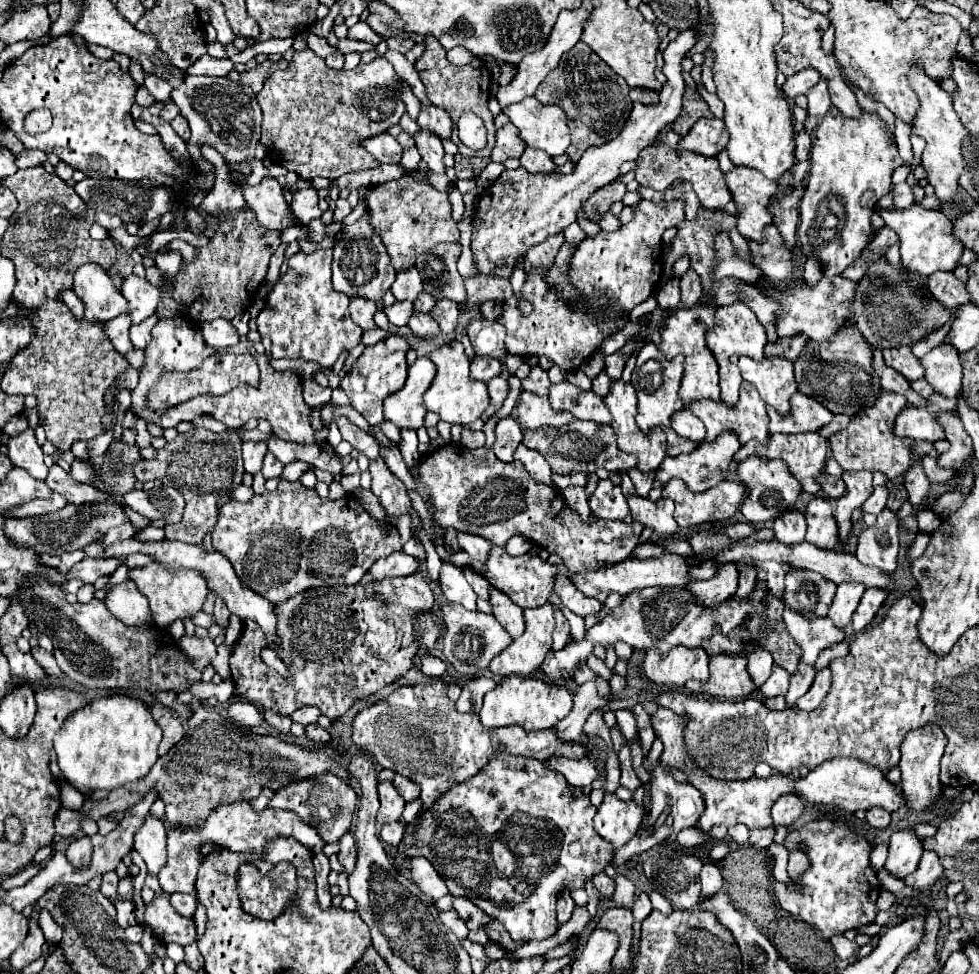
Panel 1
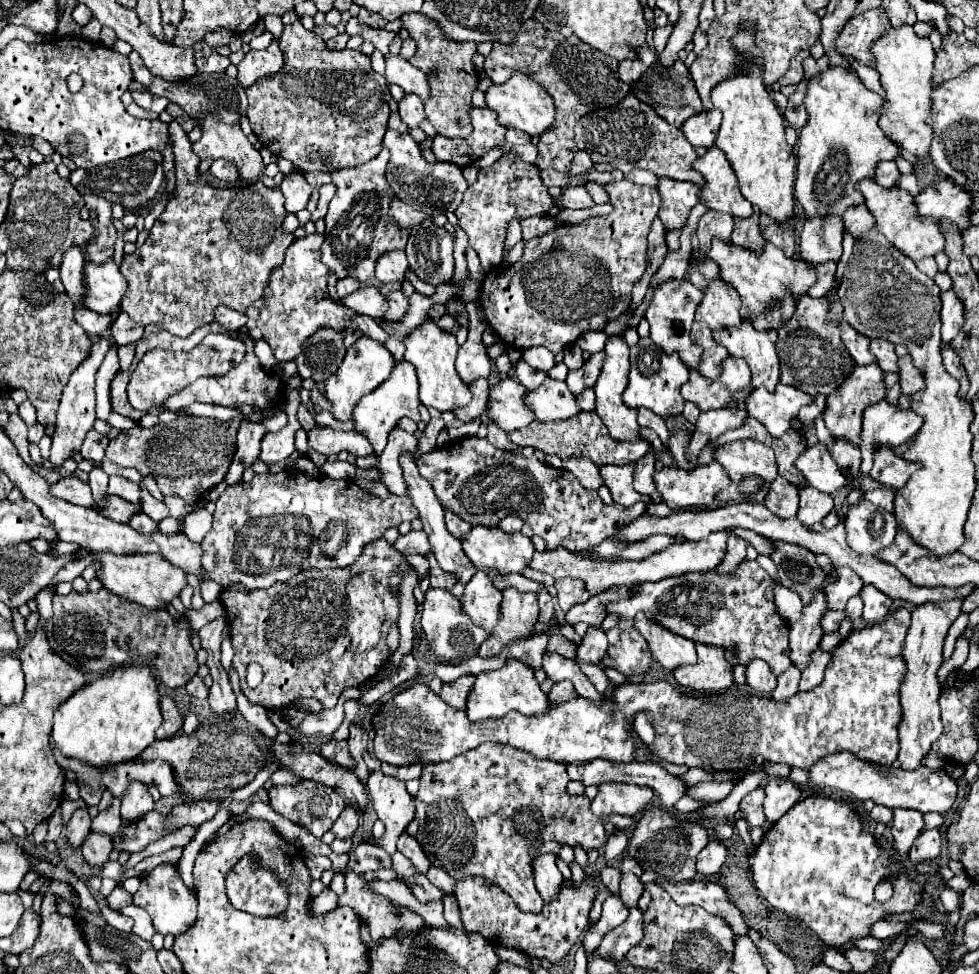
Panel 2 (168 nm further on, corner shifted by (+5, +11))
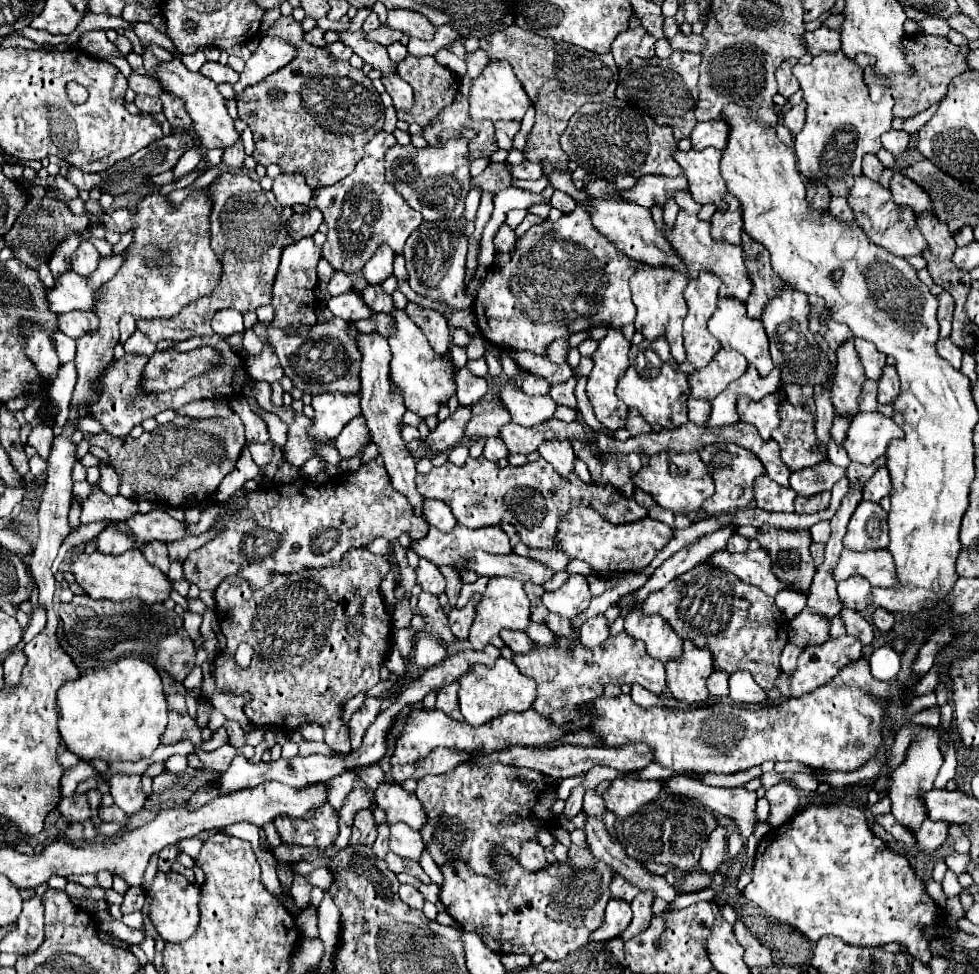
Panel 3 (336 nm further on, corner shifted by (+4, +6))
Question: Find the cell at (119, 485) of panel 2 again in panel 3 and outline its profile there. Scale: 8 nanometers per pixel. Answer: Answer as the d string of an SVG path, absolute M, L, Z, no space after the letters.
M107 463L101 465L101 479L99 479L99 485L101 485L101 489L103 489L107 495L111 495L111 497L119 495L119 485L121 485L121 481L119 481L115 469L113 469L111 465L107 465Z

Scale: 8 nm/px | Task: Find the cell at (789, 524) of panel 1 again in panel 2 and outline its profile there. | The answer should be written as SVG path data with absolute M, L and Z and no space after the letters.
M776 476L776 480L770 486L768 498L764 498L764 506L776 514L778 518L790 518L798 512L798 488L784 480L782 476Z

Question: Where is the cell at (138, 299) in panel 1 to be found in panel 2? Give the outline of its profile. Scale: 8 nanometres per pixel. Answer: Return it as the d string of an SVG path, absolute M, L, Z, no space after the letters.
M108 260L100 266L86 262L84 284L86 296L80 302L80 306L98 314L108 314L112 308L116 308L128 288L114 260Z

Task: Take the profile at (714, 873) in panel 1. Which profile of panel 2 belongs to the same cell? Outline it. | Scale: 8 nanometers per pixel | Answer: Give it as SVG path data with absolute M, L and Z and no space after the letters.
M710 840L704 850L698 854L696 858L696 868L698 868L698 874L702 876L710 876L710 874L718 874L726 862L726 848L722 842L718 840Z

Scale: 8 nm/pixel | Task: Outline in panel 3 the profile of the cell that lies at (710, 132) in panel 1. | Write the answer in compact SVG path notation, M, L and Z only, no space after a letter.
M715 119L715 121L707 121L707 123L697 123L689 139L691 139L693 149L715 147L715 149L723 151L725 143L727 143L727 123L723 119Z

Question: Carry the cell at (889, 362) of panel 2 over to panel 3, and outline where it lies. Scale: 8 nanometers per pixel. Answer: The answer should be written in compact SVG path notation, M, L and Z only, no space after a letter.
M855 339L855 349L861 357L861 363L865 367L865 373L869 379L881 379L883 367L885 367L885 355L877 351L877 347L865 339Z

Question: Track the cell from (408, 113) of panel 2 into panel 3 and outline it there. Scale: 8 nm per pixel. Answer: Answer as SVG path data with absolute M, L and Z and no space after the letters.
M397 75L383 77L383 83L387 87L387 93L393 97L395 109L411 109L413 107L413 89L409 83L405 83Z

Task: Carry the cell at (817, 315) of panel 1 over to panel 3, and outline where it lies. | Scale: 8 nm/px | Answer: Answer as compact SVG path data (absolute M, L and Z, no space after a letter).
M679 211L675 231L667 237L667 241L673 245L673 249L677 249L677 253L683 259L687 259L691 275L697 275L699 271L711 271L711 273L719 275L721 281L723 281L723 285L719 289L721 297L733 297L741 303L747 303L749 291L753 291L753 281L749 279L749 271L745 267L743 247L735 247L735 245L729 245L729 243L715 241L711 237L711 223L701 221L695 215L687 215L685 211Z

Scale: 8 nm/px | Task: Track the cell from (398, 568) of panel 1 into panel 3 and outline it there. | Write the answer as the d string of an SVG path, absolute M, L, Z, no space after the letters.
M457 525L457 531L451 531L451 533L443 533L443 531L431 527L425 537L411 541L409 549L413 549L419 557L429 559L437 567L449 565L449 567L457 567L457 569L463 569L467 557L477 549L483 549L485 553L491 553L491 555L509 555L509 553L513 553L513 547L509 543L509 535L499 525L481 527L481 529L469 529L469 527Z

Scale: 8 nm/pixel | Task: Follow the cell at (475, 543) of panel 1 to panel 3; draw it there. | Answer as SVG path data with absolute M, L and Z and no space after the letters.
M425 499L425 519L431 527L437 527L441 531L453 531L457 525L451 507L435 499Z

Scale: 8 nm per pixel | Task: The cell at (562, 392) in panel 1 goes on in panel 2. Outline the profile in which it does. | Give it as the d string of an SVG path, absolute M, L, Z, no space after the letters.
M546 378L546 382L538 390L526 394L524 404L532 410L538 422L564 420L580 412L576 404L576 396L568 390L566 382L552 378Z

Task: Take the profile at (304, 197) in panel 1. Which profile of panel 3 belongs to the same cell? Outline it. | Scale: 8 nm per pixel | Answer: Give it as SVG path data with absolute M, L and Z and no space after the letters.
M283 173L273 181L273 193L283 207L293 207L299 203L309 203L313 189L305 183L305 179L301 179L301 175Z

